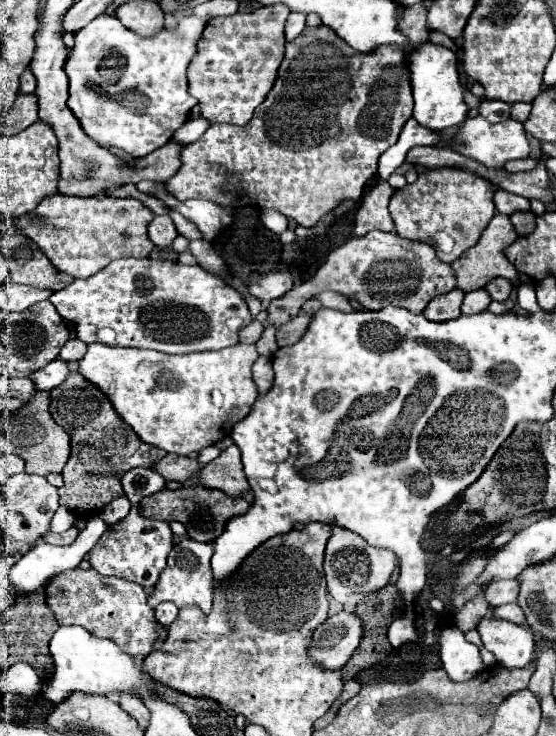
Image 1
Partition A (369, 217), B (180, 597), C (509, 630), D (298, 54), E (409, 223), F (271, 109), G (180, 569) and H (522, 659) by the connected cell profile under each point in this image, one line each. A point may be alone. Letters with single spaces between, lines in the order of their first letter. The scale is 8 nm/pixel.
A
B G
C H
D F
E

